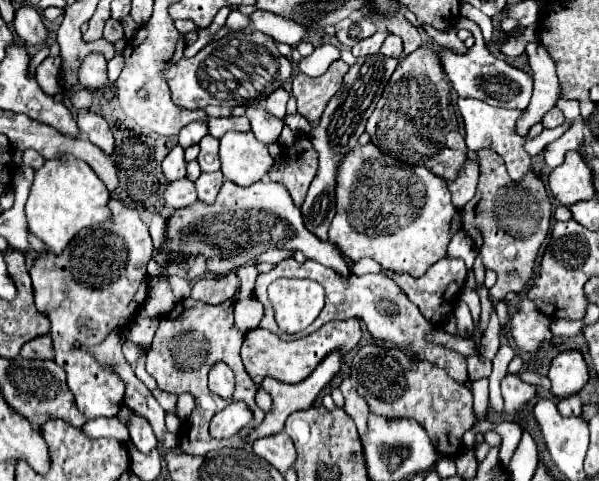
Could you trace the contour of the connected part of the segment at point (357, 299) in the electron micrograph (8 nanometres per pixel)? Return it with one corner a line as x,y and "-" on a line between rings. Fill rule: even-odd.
284,258
282,262
278,262
270,272
266,274
258,274
256,278
256,292
254,298
258,298
264,304
264,318
260,320
258,328
266,328
284,341
292,341
298,338
308,336
310,332
318,330
322,324
332,322
332,320
348,320
348,318
360,318
366,322
370,334
374,336
374,340
388,340
392,344
396,344
398,348
406,348
416,360
426,360
430,364
434,364
436,368
442,368
452,380
466,384
470,380
468,370
466,370
466,356
448,350
440,344
430,344
428,336
434,334
440,326
434,324
432,320
426,320
422,316
422,312
418,312
418,306
412,304
406,294
398,288
398,284
394,280
390,280
388,276
382,274
366,274
366,276
350,276
350,280
344,280
340,274
336,274
332,268
326,268
314,260
304,260
302,264
298,264
294,258
-
276,276
284,276
284,278
310,278
318,284
324,286
326,290
326,306
322,308
320,316
304,330
297,334
286,334
278,330
274,318
274,310
268,296
266,296
266,288
272,284
272,278

